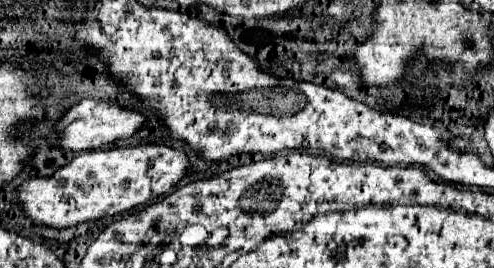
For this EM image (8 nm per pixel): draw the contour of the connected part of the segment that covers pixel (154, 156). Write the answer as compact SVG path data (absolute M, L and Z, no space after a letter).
M141 144L131 148L113 148L83 152L51 178L35 178L19 188L19 200L25 214L39 224L67 228L87 220L115 216L139 204L169 192L189 174L189 160L183 150L165 144Z

